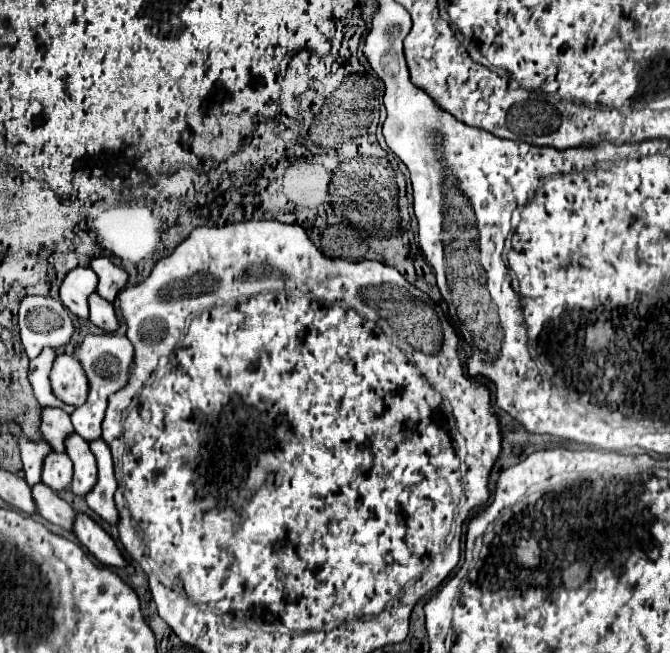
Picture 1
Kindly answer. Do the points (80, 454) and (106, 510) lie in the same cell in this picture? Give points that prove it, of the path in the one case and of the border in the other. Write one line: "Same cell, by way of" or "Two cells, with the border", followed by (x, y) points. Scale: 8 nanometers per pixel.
Two cells, with the border (85, 497), (92, 490), (92, 487), (95, 487), (97, 481), (97, 461), (94, 457), (94, 454), (92, 453), (92, 450), (90, 449), (89, 442)

